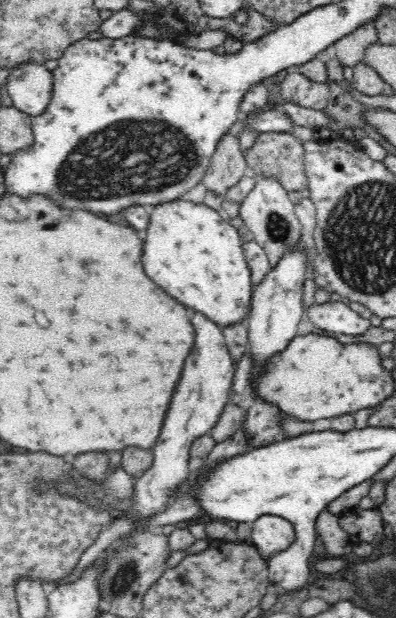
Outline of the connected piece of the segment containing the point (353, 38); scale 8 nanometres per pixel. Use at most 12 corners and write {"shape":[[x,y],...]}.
{"shape":[[363,23],[334,43],[337,59],[353,68],[377,41],[375,25]]}

